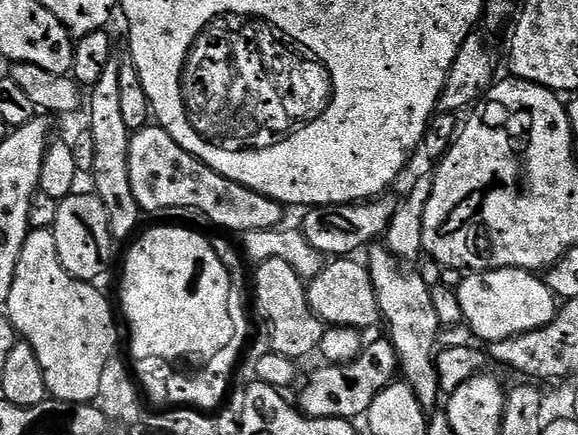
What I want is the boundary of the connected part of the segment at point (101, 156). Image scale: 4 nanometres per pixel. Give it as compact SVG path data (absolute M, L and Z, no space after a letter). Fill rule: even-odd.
M119 61L108 62L101 79L91 87L92 103L88 106L89 122L86 122L87 129L91 130L94 136L94 168L90 171L91 189L100 197L102 204L106 204L106 216L110 220L113 239L116 240L128 237L131 239L137 233L136 225L139 224L140 218L142 219L138 199L134 196L134 188L130 184L130 140L133 131L128 130L122 121L118 93L119 67Z

